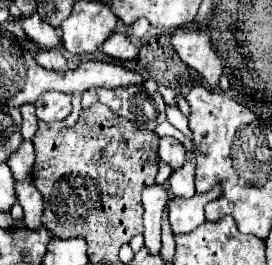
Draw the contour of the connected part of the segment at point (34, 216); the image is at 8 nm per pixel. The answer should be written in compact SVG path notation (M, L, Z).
M31 179L17 183L17 199L25 211L25 226L33 231L43 227L43 223L41 223L43 199L41 199L41 193L33 187Z

